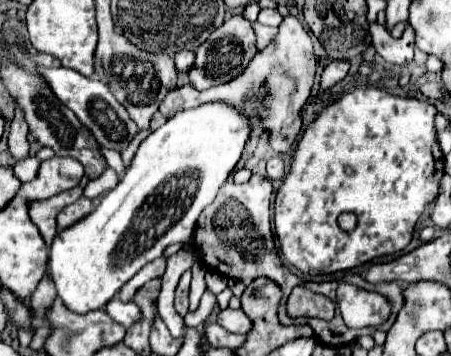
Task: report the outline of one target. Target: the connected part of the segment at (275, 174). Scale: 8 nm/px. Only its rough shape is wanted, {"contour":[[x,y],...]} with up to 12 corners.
{"contour":[[282,158],[268,160],[266,170],[270,180],[282,180],[286,174]]}

